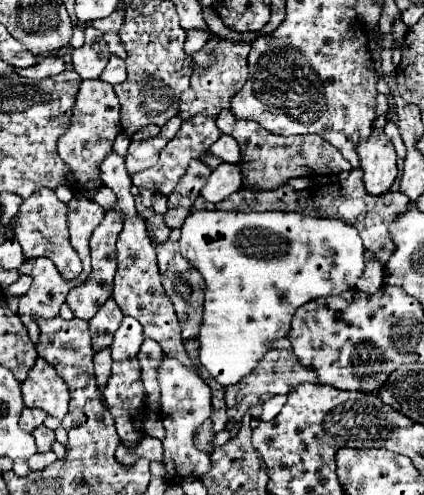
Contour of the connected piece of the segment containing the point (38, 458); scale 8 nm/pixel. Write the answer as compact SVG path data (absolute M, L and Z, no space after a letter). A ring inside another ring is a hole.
M50 451L50 453L36 453L36 455L28 461L28 465L30 465L30 469L32 469L32 471L42 471L44 467L52 465L54 461L56 461L54 451Z

